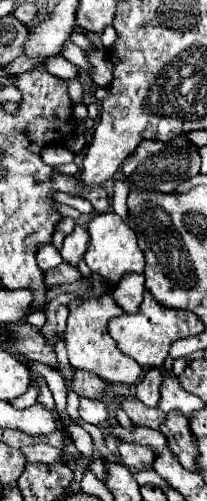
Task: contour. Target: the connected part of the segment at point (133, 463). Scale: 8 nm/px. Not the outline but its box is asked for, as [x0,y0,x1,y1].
[119,442,157,470]

